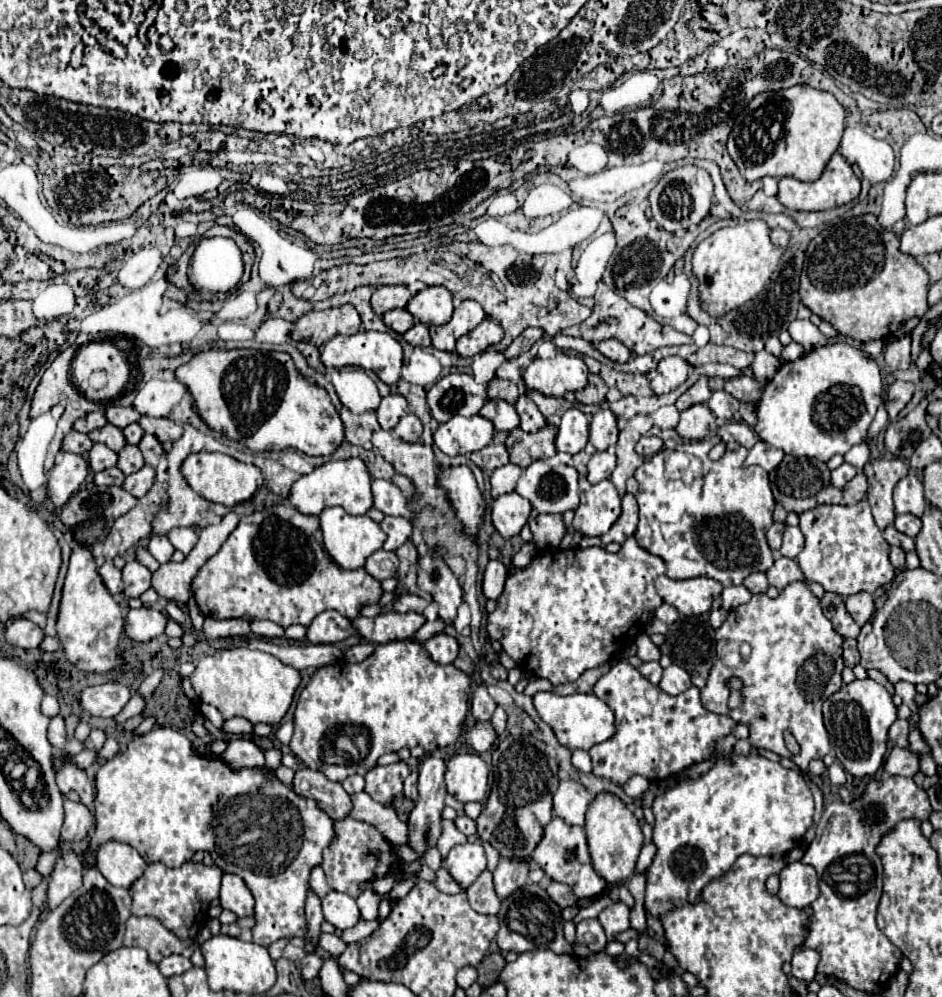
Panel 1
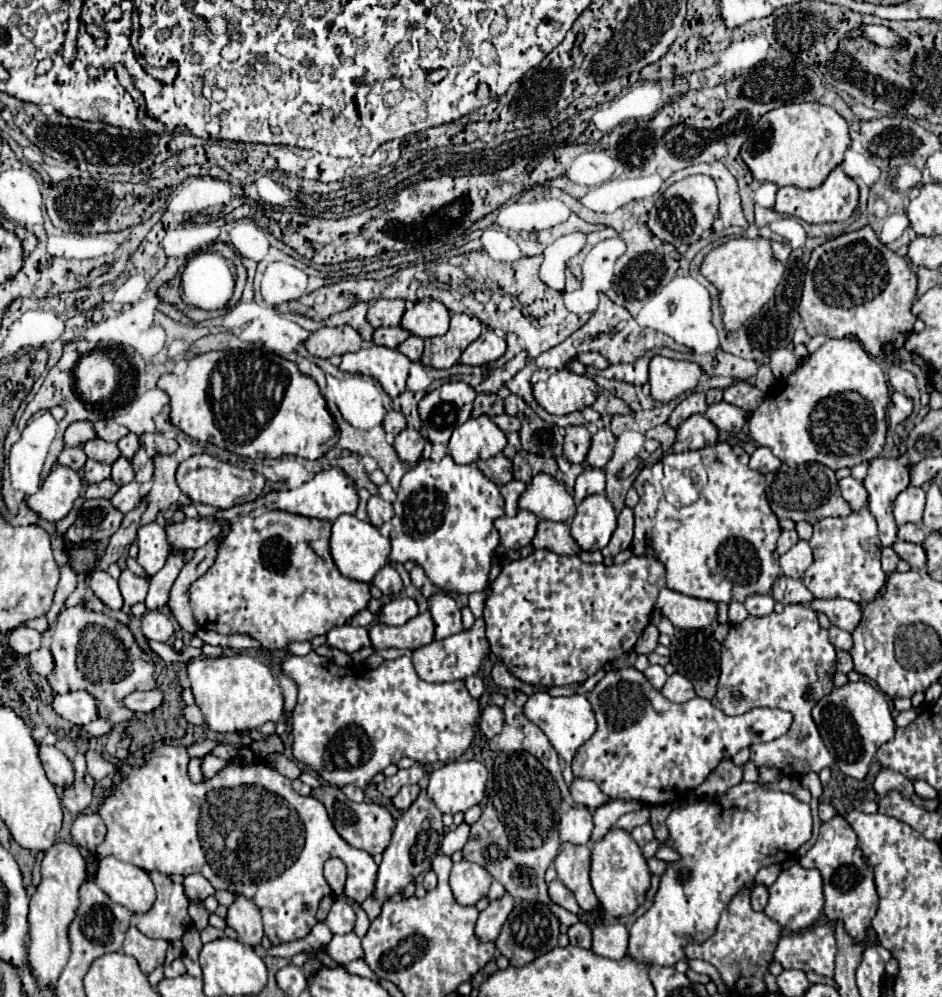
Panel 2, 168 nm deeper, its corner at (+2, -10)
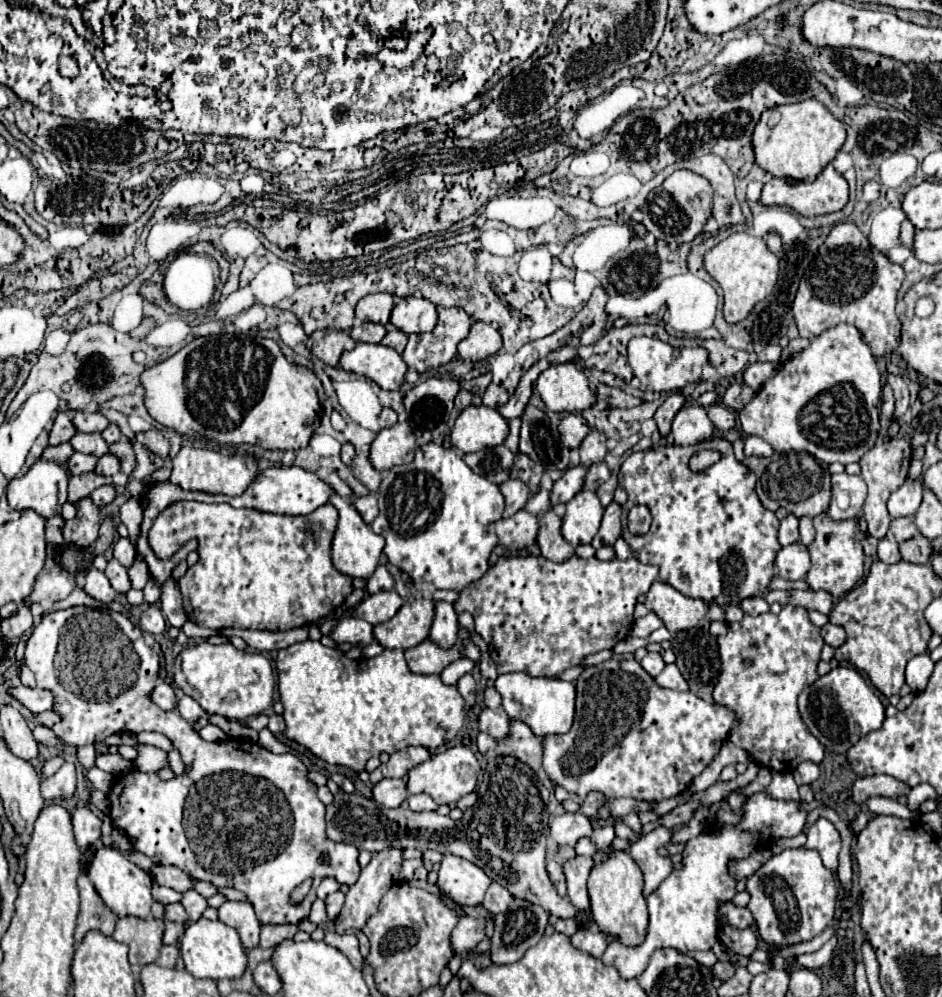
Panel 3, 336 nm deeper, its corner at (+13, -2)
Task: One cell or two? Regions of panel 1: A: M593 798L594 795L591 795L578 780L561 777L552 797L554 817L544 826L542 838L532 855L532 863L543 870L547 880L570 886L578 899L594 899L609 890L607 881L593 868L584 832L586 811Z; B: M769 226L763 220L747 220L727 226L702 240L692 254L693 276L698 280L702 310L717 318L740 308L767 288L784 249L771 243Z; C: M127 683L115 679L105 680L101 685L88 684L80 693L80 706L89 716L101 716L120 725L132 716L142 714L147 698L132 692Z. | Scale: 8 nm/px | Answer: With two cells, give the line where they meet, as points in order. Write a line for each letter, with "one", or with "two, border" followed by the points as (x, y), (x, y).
A: two, border (554, 815), (556, 814), (569, 824), (583, 827)
B: one
C: two, border (132, 692), (125, 705), (113, 720)

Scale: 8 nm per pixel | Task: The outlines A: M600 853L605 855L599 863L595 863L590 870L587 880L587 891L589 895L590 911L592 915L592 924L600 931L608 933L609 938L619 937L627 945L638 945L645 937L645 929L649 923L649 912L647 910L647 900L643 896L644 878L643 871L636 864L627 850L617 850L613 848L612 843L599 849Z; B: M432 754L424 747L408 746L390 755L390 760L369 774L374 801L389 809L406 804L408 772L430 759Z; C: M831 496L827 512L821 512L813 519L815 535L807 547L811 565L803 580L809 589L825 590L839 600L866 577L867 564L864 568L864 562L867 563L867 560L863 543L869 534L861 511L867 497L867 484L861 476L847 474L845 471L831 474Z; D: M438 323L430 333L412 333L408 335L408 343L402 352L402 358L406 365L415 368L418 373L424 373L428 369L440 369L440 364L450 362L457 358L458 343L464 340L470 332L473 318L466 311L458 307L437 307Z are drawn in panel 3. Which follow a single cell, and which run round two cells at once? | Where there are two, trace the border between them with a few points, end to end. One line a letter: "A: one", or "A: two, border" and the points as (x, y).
A: one
B: two, border (405, 779), (402, 777), (384, 777), (372, 786)
C: two, border (826, 513), (834, 519), (847, 519), (860, 513)
D: one

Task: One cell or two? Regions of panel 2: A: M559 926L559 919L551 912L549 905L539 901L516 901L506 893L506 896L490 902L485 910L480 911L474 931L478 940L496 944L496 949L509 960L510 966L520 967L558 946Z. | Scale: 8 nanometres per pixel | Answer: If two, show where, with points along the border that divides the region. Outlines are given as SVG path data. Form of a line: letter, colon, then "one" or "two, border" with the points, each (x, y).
A: two, border (516, 901), (502, 924), (494, 943)

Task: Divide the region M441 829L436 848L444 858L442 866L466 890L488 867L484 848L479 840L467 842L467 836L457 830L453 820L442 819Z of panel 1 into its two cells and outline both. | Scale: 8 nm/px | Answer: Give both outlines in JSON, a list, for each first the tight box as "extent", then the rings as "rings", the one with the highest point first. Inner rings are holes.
[{"extent":[436,819,467,858],"rings":[[[442,819],[441,829],[440,837],[436,840],[436,848],[439,849],[442,858],[445,858],[446,855],[449,854],[453,846],[467,843],[467,836],[465,836],[463,832],[457,830],[458,828],[455,825],[455,821]]]},{"extent":[443,840,488,889],"rings":[[[479,840],[453,846],[443,865],[463,889],[469,888],[488,867],[484,848]]]}]

